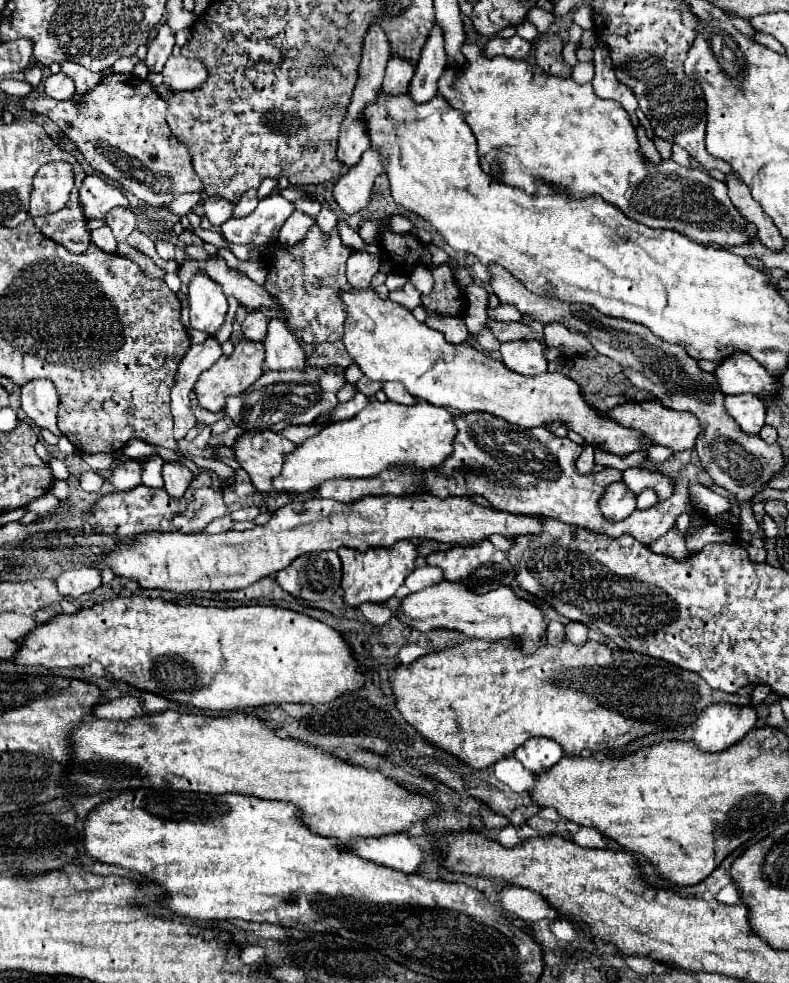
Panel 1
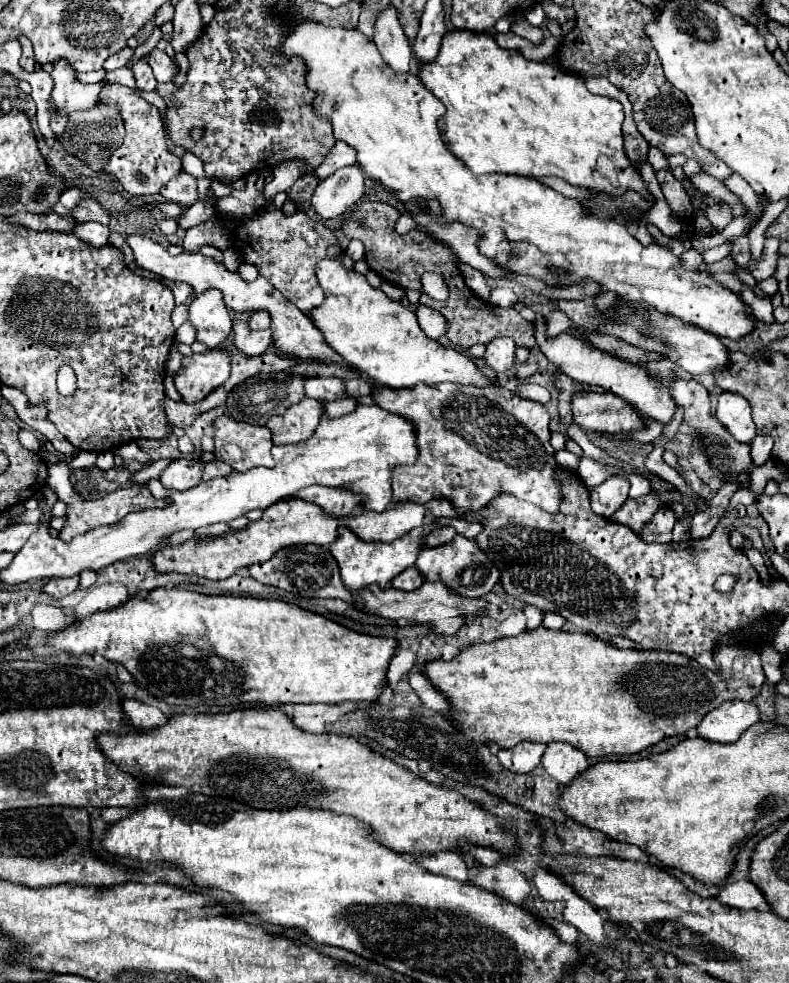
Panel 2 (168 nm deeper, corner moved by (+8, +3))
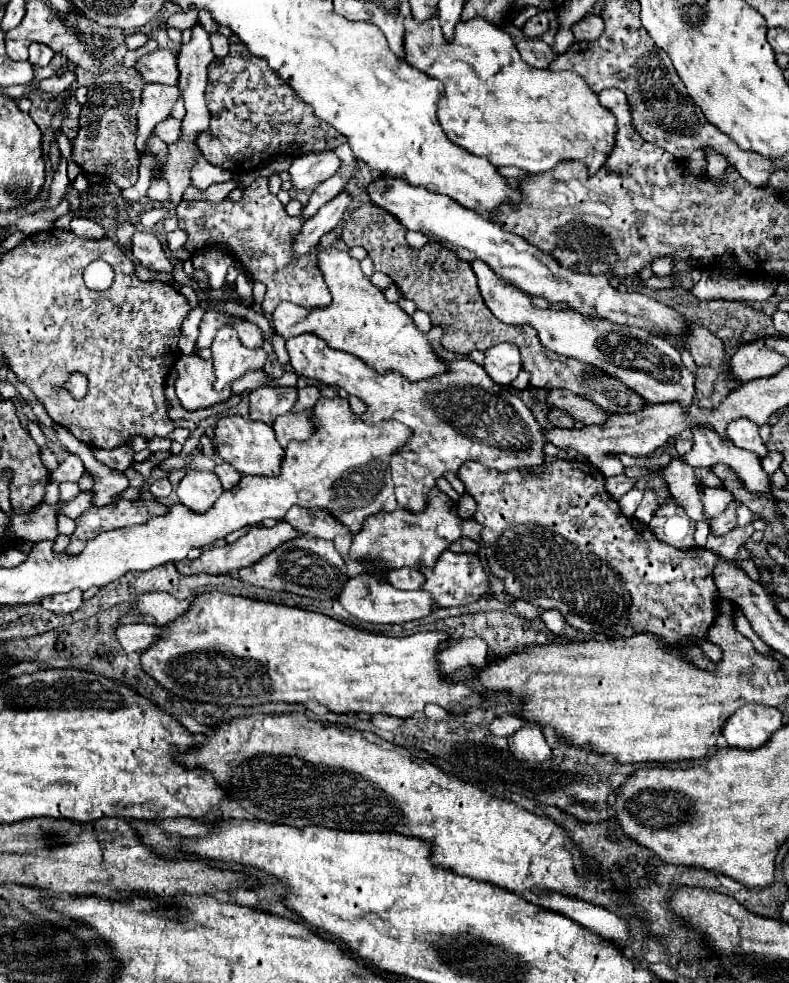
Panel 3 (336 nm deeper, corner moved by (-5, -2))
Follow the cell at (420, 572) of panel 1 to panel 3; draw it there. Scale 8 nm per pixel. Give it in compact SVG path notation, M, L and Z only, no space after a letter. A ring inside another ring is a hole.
M415 568L387 570L385 578L399 590L419 590L423 586L423 576L419 576L419 572Z

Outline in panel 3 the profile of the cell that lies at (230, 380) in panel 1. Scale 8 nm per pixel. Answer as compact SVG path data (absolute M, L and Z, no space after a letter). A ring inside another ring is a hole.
M197 354L179 356L179 360L175 362L175 370L175 394L185 410L207 408L229 398L227 392L213 390L215 374L211 360L203 360Z

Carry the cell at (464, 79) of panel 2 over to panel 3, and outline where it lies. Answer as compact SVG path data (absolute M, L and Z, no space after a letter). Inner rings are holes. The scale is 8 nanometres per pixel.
M407 16L407 20L405 20L403 48L405 48L405 58L407 58L405 62L407 62L409 66L419 68L421 72L425 72L425 74L429 74L429 76L433 76L433 78L437 78L437 80L441 80L441 82L445 84L445 92L443 92L443 96L441 96L441 100L439 100L439 112L437 112L437 116L439 116L439 124L441 124L443 132L447 134L447 138L449 138L453 144L469 150L469 152L475 154L475 156L485 156L485 158L487 158L493 166L497 166L497 168L499 168L499 166L517 166L517 168L529 172L529 174L551 170L551 168L553 168L557 162L561 162L561 160L585 160L591 174L595 174L595 172L605 164L605 160L607 160L607 156L609 156L609 152L611 152L611 148L613 148L613 144L615 144L615 122L617 122L617 120L615 120L615 116L613 116L607 108L603 108L603 106L599 104L597 94L591 92L591 88L587 86L587 82L585 82L579 74L575 74L575 72L569 72L569 70L567 70L567 72L537 70L537 68L525 64L525 62L521 60L515 44L513 44L511 36L509 36L505 30L497 28L495 24L487 22L485 18L461 20L461 22L455 26L455 36L453 36L453 40L447 40L447 38L443 36L443 32L441 32L441 26L439 26L437 16L429 18L429 20L421 22L421 24L417 24L417 22L413 20L413 16Z

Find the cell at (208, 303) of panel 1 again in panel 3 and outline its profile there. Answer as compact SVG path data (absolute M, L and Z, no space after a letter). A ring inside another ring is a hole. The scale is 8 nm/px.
M221 328L211 346L213 352L213 368L215 368L215 390L221 392L225 386L231 386L237 378L247 372L263 370L267 362L267 354L261 348L245 348L241 340L235 336L233 328Z

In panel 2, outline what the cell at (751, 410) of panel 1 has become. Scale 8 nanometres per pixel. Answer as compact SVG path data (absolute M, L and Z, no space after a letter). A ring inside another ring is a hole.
M724 391L718 397L716 417L720 423L726 425L726 429L732 433L734 439L742 443L750 443L756 435L756 425L752 421L752 407L750 403L732 391Z

